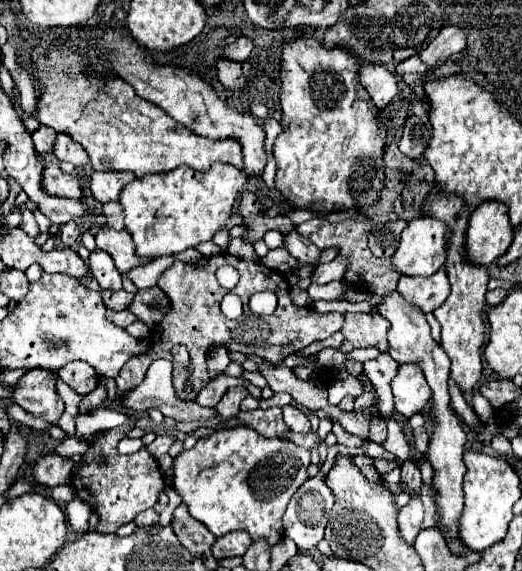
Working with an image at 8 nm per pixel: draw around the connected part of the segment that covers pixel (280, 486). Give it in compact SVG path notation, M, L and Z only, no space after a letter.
M233 428L233 430L215 430L205 438L199 438L191 450L185 450L173 462L173 486L183 496L191 516L203 522L215 536L225 536L233 530L245 530L253 540L267 540L269 546L275 546L281 540L281 518L299 486L309 478L307 468L311 464L309 450L295 446L293 442L281 438L265 438L253 428Z

